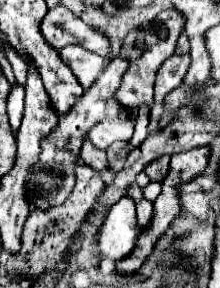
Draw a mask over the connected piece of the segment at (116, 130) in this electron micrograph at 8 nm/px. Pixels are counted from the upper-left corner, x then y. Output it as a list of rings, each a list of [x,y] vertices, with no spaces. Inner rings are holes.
[[[131,111],[127,119],[109,117],[97,123],[93,131],[89,131],[89,141],[97,149],[107,149],[115,141],[129,141],[133,137],[133,127],[135,127],[135,113]]]

